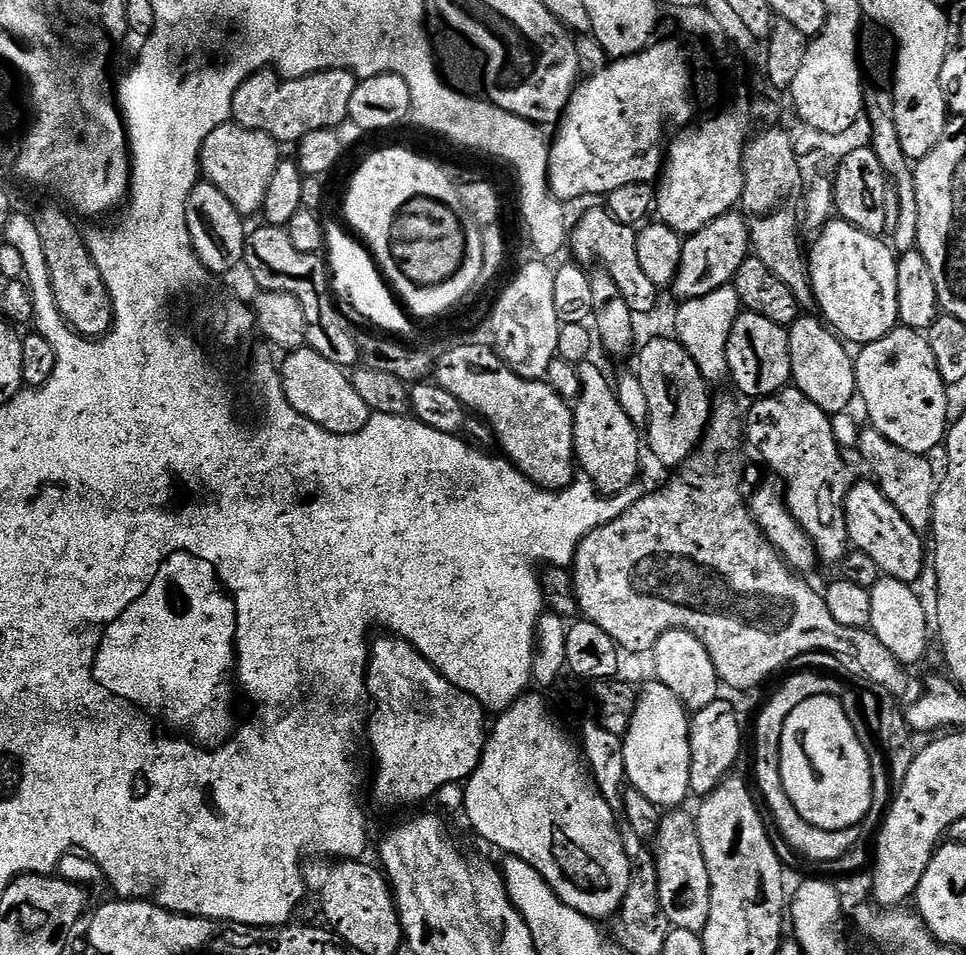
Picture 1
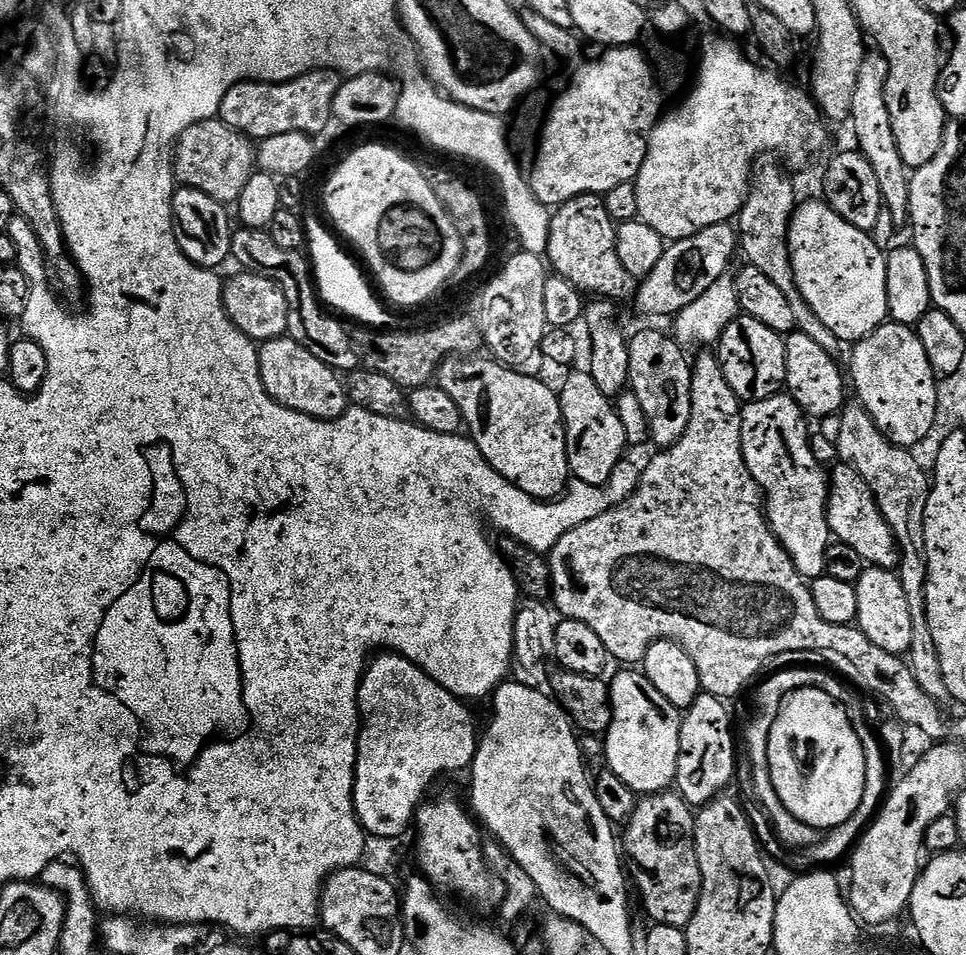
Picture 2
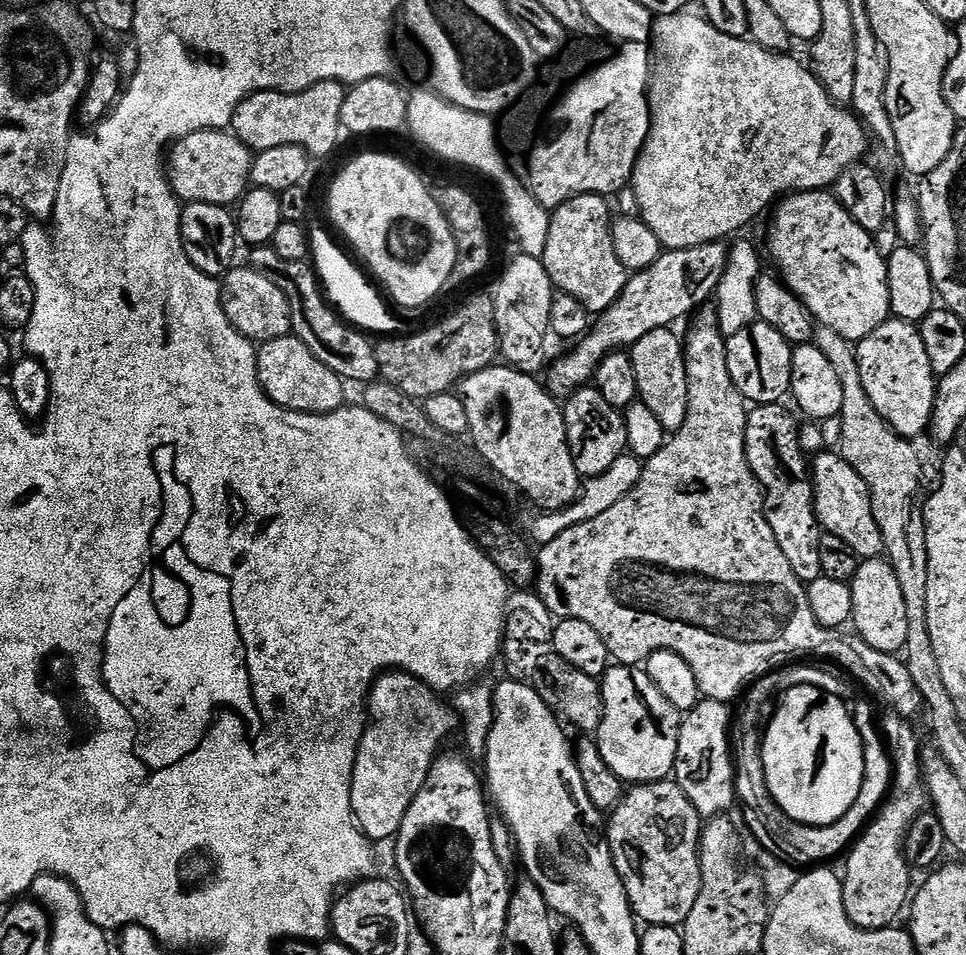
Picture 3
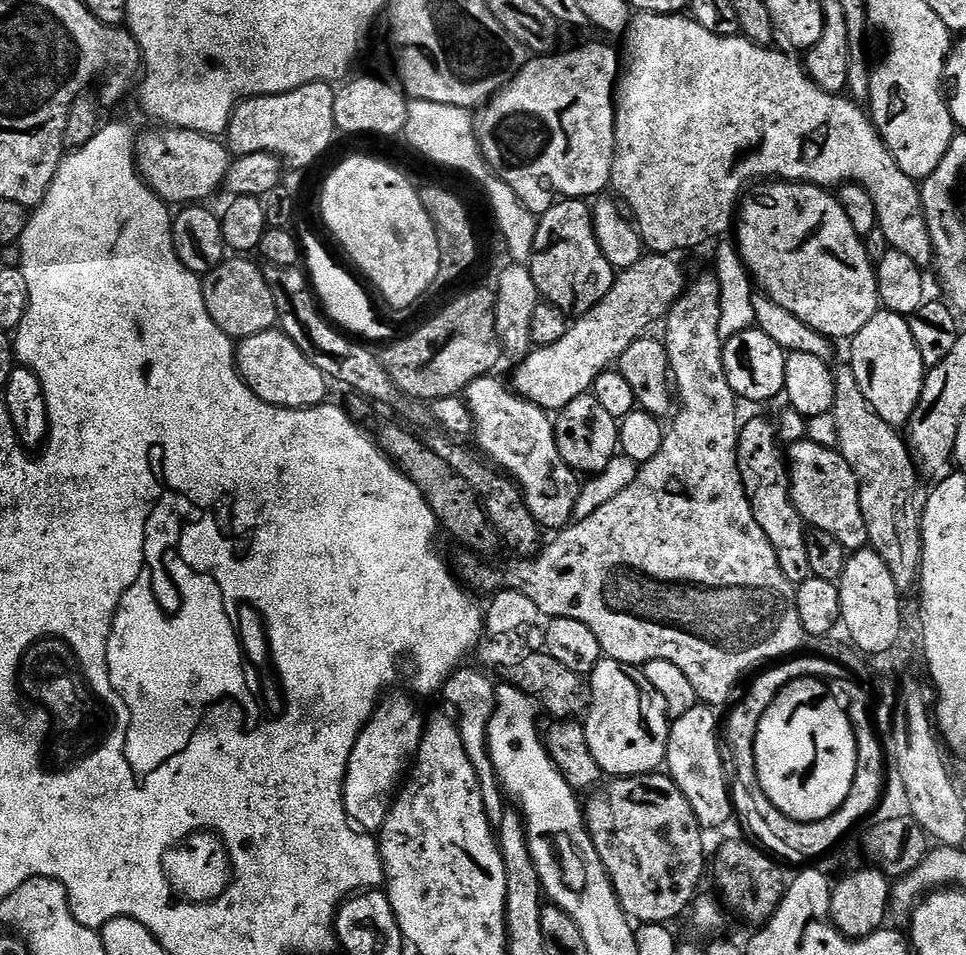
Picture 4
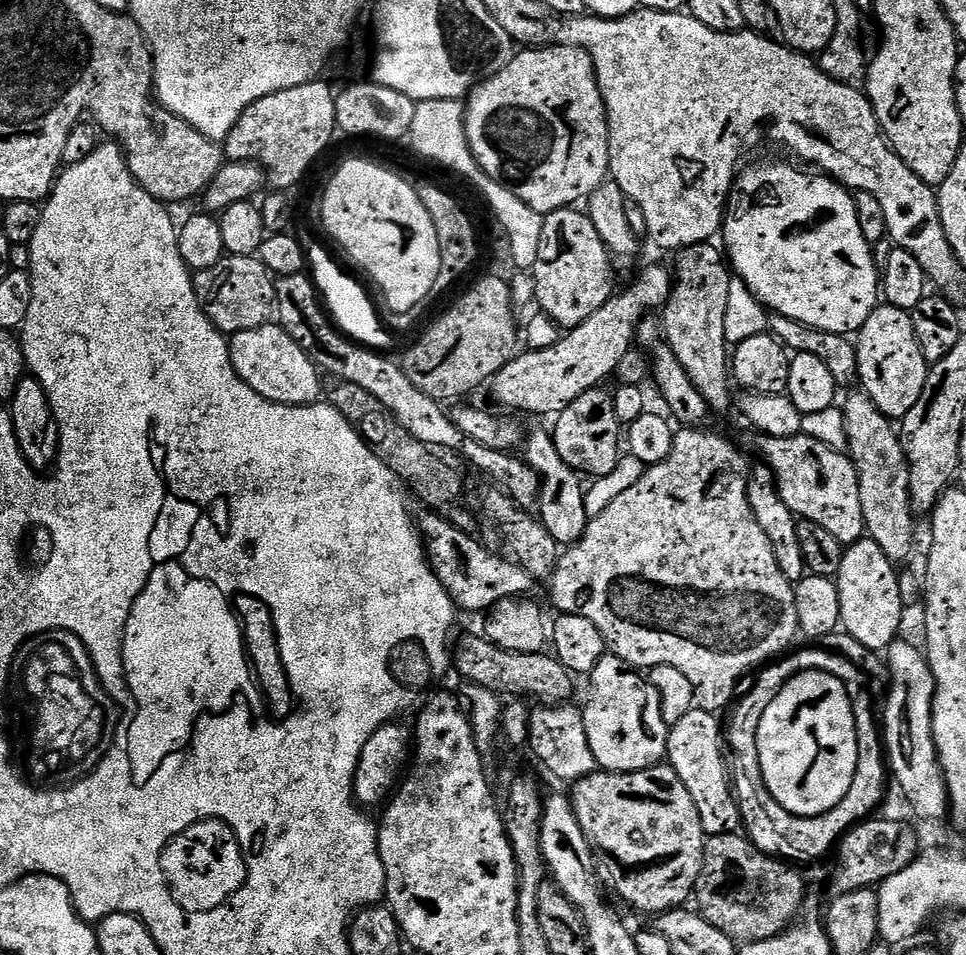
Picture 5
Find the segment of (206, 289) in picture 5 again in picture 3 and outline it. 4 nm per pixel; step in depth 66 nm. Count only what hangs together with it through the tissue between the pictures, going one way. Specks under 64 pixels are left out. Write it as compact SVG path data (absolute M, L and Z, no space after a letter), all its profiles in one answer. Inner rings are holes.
M229 267L227 269L229 272L222 276L220 305L224 307L226 318L230 318L234 327L247 340L253 342L267 342L289 335L292 332L292 315L290 314L290 302L284 291L274 286L270 278L266 278L255 268L243 267Z

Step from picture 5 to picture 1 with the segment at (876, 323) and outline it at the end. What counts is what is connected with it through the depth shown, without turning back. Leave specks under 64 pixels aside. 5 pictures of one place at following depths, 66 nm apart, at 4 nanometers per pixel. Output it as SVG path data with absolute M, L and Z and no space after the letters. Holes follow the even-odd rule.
M897 326L882 338L878 338L878 342L863 345L857 352L860 353L855 353L854 356L856 391L858 400L864 403L864 408L868 411L867 423L875 428L878 434L885 436L889 443L906 452L912 452L915 456L932 454L928 452L939 449L944 443L946 423L949 421L948 401L946 385L934 366L927 339L915 328Z

